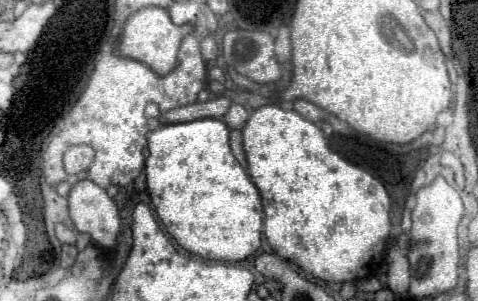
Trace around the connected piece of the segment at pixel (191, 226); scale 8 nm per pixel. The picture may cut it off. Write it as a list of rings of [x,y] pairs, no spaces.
[[[204,118],[186,124],[166,124],[148,136],[150,156],[146,158],[146,184],[152,207],[168,234],[188,252],[218,262],[242,262],[254,256],[262,244],[262,198],[246,170],[230,152],[228,126],[222,120]]]

